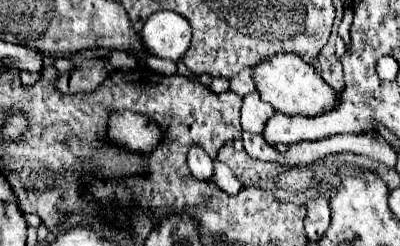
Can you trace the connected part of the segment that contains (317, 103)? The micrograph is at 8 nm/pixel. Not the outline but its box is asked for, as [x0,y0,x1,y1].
[254,54,340,116]

